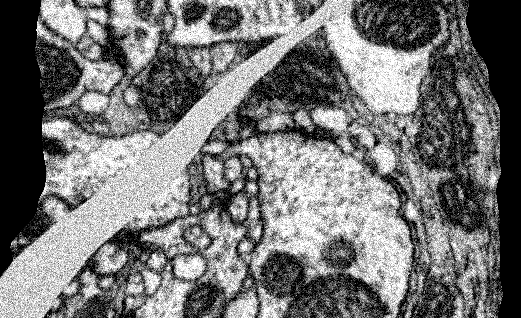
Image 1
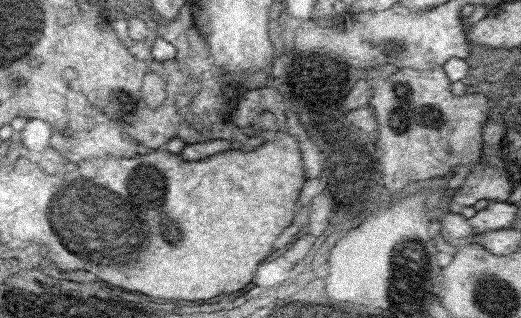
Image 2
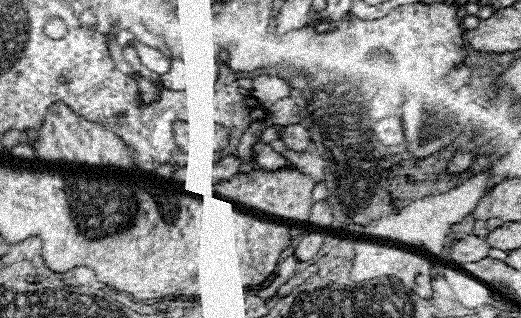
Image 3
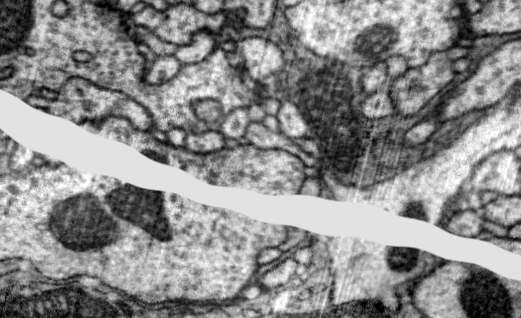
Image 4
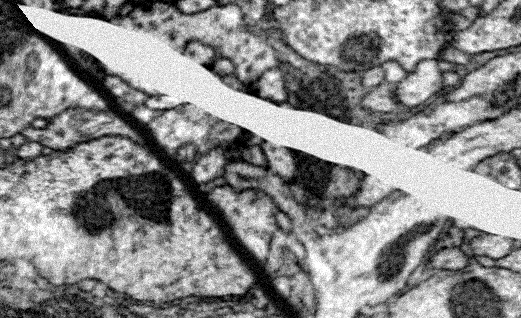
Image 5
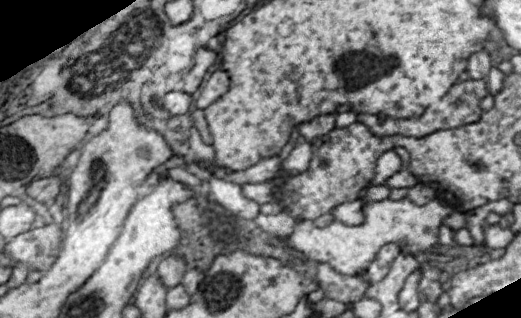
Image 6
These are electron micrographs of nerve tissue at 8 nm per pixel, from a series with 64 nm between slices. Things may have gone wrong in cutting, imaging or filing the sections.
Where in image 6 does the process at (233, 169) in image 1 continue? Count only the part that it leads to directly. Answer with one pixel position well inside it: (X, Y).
(229, 196)

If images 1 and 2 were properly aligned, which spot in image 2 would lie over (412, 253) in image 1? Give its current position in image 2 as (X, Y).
(187, 299)

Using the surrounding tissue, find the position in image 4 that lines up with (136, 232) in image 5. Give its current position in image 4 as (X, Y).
(126, 236)

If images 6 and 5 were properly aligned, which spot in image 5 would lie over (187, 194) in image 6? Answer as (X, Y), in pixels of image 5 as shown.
(323, 190)

